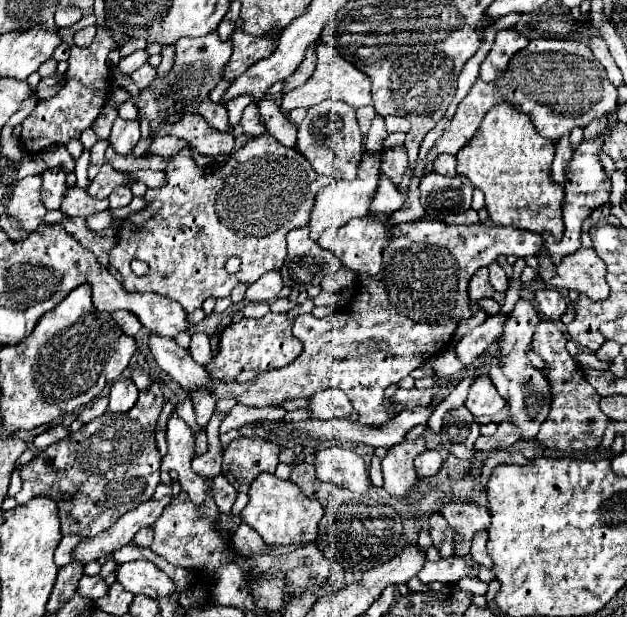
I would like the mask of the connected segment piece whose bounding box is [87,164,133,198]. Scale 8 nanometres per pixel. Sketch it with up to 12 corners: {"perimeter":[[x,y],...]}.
{"perimeter":[[103,164],[87,192],[93,198],[107,198],[125,178],[109,164]]}

